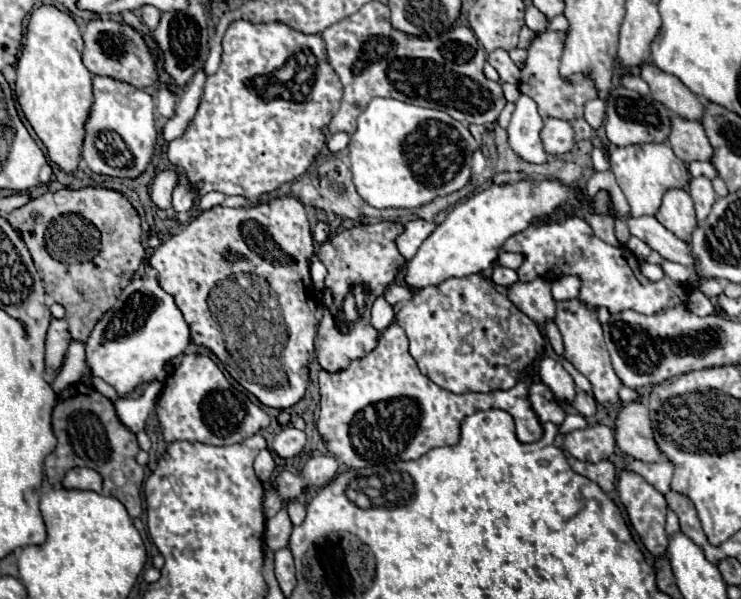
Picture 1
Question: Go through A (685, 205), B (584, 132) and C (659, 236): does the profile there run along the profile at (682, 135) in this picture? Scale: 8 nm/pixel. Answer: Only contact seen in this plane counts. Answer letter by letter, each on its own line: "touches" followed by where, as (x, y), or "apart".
A: apart
B: apart
C: apart

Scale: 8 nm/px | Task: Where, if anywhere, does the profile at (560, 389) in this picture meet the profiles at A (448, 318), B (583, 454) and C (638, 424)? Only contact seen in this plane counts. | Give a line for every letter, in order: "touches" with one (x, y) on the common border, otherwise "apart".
A: touches (539, 359)
B: apart
C: apart

